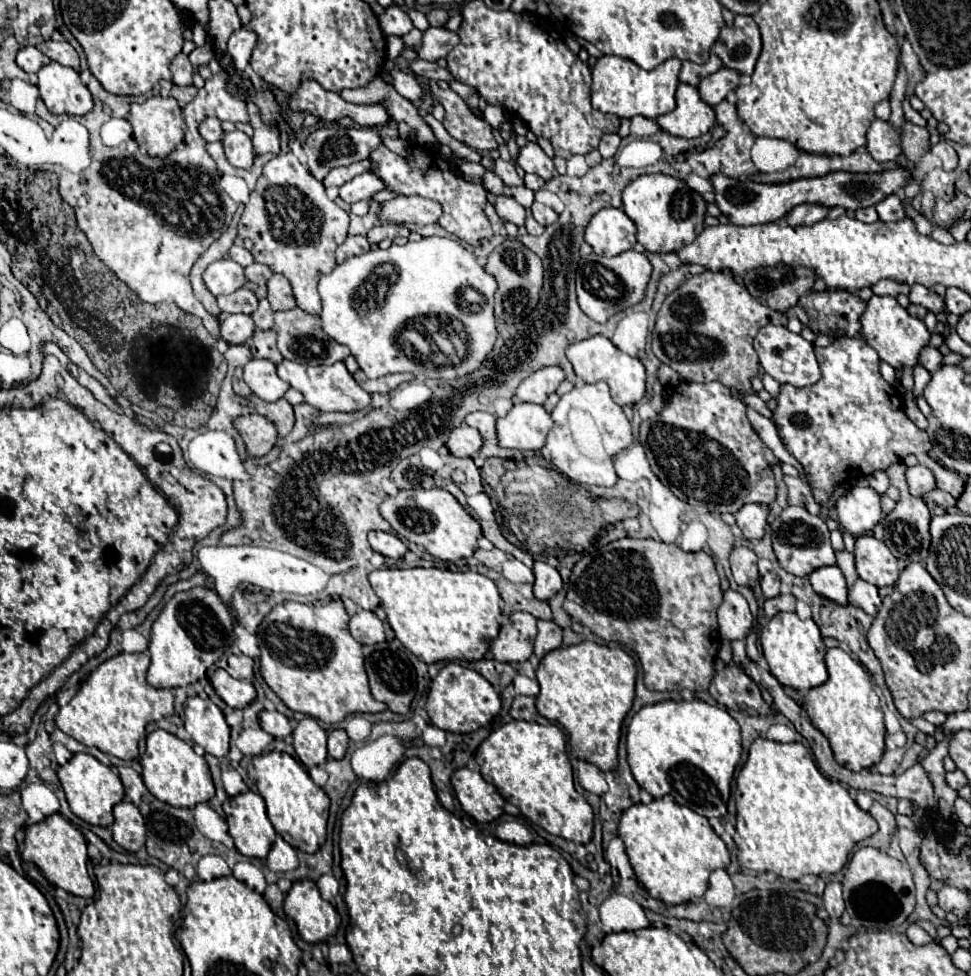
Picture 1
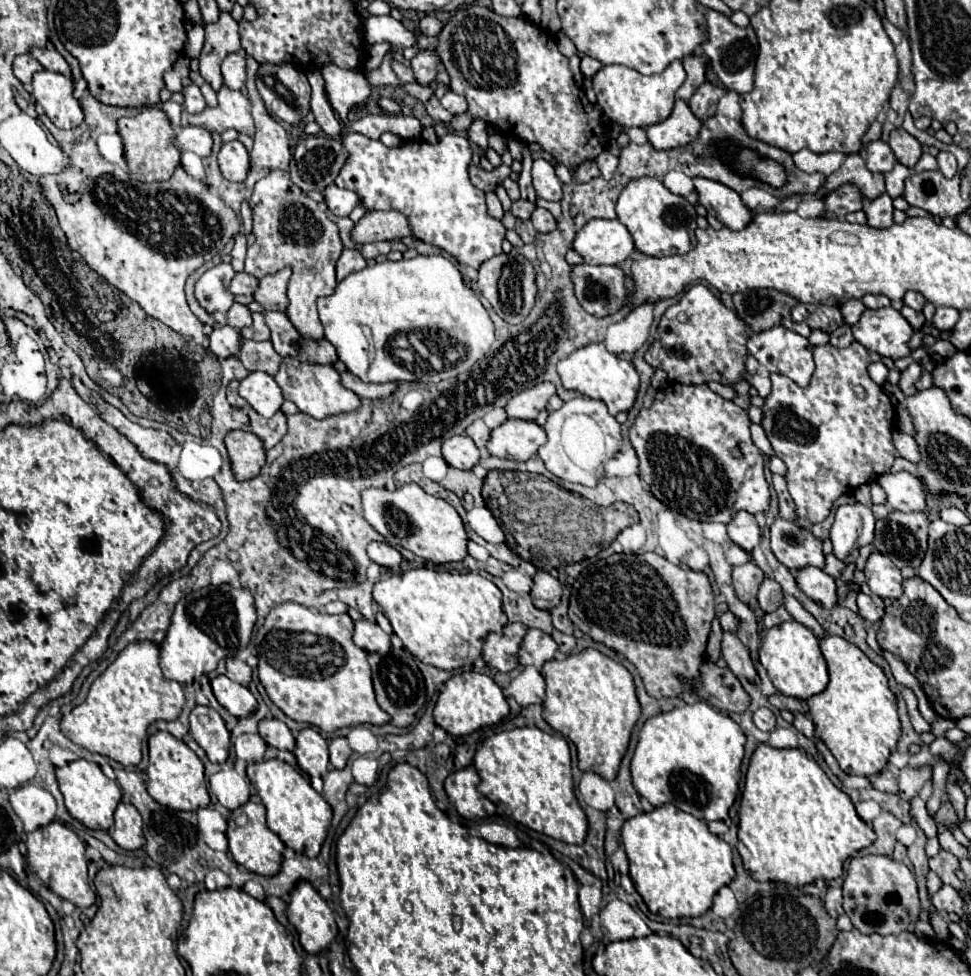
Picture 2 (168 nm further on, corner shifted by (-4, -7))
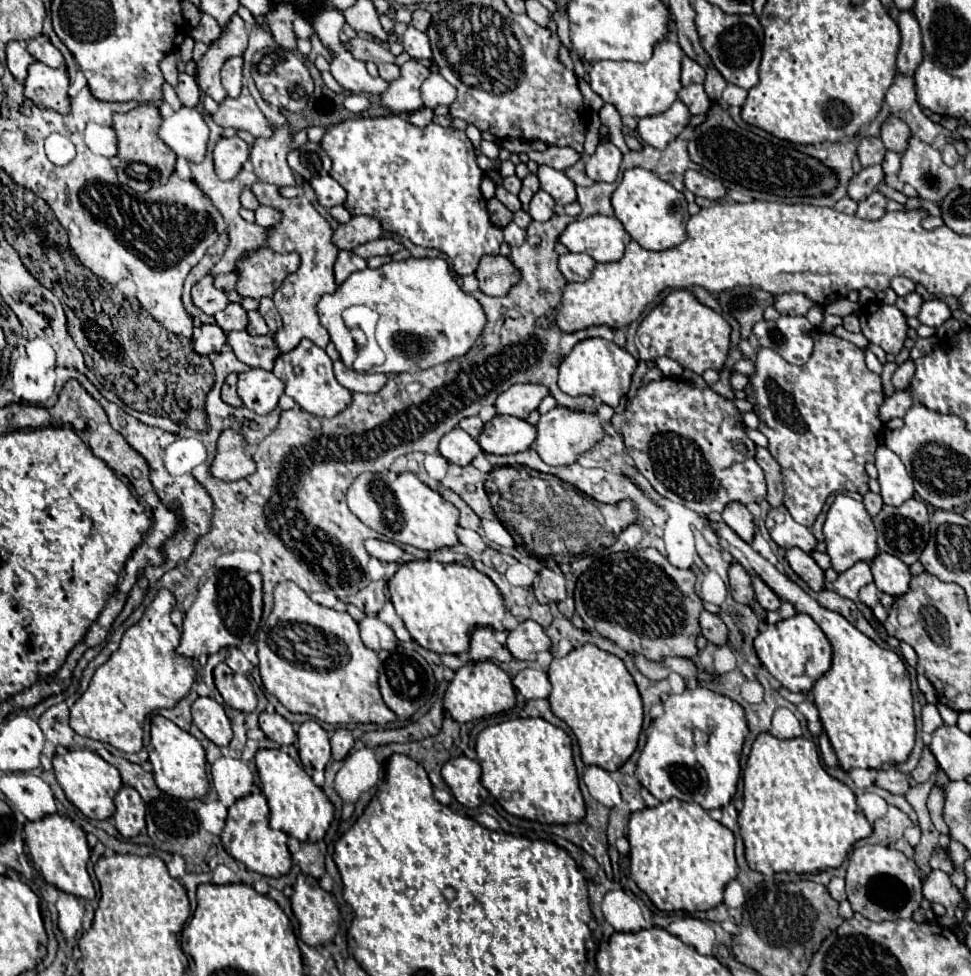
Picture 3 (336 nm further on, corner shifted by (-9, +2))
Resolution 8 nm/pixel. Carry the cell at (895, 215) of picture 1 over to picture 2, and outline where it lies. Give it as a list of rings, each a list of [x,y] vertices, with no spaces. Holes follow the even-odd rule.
[[[881,194],[865,208],[867,224],[873,228],[887,228],[893,224],[893,200],[889,194]]]

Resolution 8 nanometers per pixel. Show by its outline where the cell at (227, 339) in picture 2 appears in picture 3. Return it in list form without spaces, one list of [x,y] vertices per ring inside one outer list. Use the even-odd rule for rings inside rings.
[[[202,325],[200,335],[194,337],[194,351],[210,355],[214,349],[220,351],[228,343],[228,333],[218,325]]]

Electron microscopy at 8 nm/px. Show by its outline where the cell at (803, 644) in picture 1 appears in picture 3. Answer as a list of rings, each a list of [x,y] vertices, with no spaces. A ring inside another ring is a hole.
[[[796,613],[776,625],[768,625],[768,629],[754,639],[754,647],[762,665],[790,691],[808,693],[832,665],[832,647],[822,629],[806,613]]]

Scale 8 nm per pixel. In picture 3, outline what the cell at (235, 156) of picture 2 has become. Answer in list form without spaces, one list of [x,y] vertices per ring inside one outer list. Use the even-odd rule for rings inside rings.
[[[238,135],[222,137],[214,149],[216,175],[224,181],[236,177],[242,165],[248,161],[248,155],[250,155],[250,145],[244,143]]]

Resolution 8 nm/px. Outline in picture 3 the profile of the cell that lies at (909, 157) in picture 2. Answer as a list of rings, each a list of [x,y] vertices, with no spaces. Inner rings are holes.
[[[890,115],[890,117],[884,121],[880,139],[884,141],[886,149],[890,149],[890,151],[894,151],[894,153],[904,153],[904,151],[908,149],[910,137],[912,137],[912,133],[910,133],[908,125],[906,125],[902,119]]]

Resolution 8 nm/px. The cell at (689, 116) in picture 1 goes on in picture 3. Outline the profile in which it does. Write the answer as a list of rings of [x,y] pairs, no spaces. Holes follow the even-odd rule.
[[[676,101],[668,111],[640,119],[638,133],[648,145],[656,149],[666,149],[668,143],[682,133],[682,129],[690,123],[690,119],[692,115],[688,107],[682,101]]]

